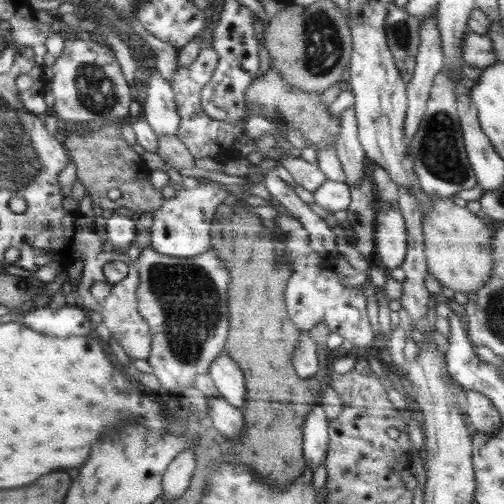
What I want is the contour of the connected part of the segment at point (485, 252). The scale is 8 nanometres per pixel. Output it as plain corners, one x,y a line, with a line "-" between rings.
435,196
428,211
422,212
422,234
428,273
443,286
455,292
468,294
482,288
492,275
494,257
492,237
496,230
486,226
484,220
464,207
456,205
446,196

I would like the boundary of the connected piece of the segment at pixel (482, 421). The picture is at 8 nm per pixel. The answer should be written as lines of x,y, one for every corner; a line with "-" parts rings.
466,391
466,414
475,432
496,434
502,426
499,410
479,392

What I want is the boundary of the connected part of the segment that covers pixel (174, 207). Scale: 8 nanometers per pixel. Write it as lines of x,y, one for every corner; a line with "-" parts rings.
170,182
176,191
174,197
164,200
159,210
152,212
151,247
160,254
175,257
193,257
204,254
211,246
211,221
217,208
231,193
220,182
181,187

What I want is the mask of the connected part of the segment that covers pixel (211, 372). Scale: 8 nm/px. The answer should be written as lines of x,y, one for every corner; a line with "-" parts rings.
224,353
214,359
208,367
207,375
213,380
214,386
224,399
242,409
246,402
244,375
232,357

